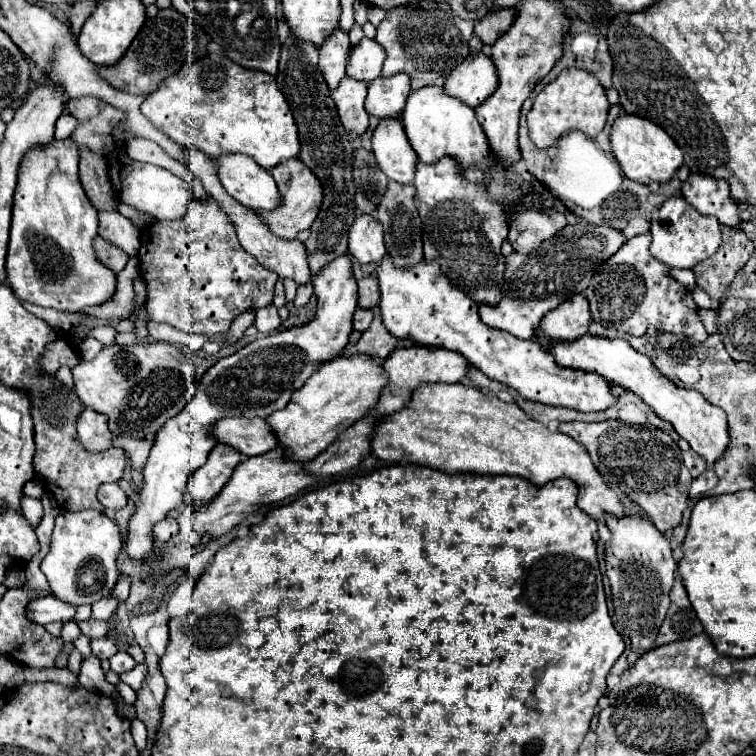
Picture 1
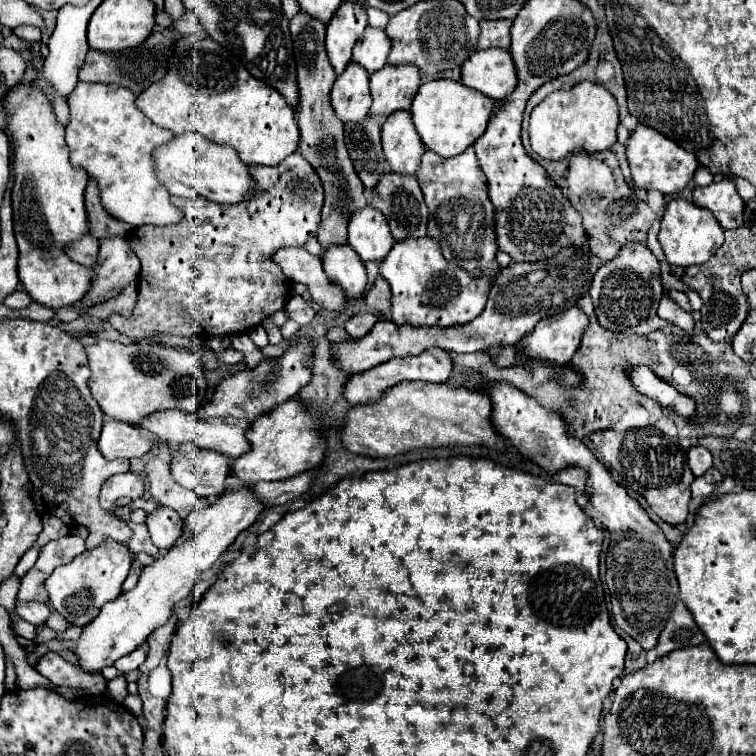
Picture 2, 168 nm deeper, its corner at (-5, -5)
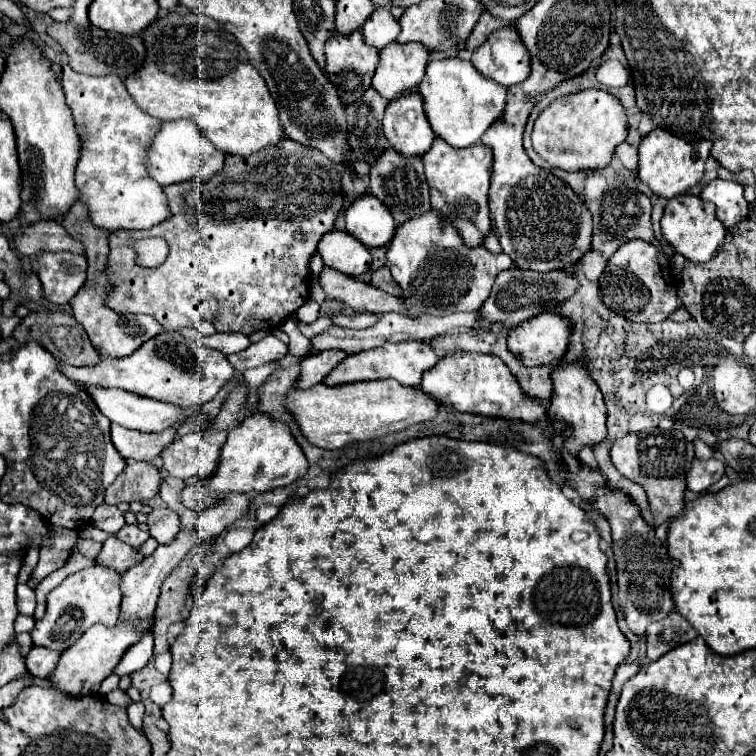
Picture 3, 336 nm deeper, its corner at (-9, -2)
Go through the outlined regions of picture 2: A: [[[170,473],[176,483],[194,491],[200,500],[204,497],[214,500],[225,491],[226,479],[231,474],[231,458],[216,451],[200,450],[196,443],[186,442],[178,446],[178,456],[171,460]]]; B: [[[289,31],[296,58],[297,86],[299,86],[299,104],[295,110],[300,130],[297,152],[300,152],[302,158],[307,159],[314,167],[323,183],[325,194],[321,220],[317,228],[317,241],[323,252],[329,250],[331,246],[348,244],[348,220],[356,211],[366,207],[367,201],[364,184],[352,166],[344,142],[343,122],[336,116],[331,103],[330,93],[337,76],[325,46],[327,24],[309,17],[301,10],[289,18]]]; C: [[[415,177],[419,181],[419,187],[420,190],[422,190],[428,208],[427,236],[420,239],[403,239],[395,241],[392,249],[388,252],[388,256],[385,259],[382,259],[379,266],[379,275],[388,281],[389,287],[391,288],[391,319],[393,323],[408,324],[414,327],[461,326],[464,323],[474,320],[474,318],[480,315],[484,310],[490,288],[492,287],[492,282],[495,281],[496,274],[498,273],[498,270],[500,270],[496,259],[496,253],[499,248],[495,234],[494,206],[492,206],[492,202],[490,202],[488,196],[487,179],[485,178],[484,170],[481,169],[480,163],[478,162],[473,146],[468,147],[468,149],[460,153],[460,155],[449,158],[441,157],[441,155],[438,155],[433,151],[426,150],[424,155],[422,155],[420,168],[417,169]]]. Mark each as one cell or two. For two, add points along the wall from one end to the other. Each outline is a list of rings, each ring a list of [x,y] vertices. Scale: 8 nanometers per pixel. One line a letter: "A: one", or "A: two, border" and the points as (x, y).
A: one
B: one
C: two, border (427, 236), (435, 240), (445, 258), (453, 259), (471, 275), (485, 275), (491, 282)

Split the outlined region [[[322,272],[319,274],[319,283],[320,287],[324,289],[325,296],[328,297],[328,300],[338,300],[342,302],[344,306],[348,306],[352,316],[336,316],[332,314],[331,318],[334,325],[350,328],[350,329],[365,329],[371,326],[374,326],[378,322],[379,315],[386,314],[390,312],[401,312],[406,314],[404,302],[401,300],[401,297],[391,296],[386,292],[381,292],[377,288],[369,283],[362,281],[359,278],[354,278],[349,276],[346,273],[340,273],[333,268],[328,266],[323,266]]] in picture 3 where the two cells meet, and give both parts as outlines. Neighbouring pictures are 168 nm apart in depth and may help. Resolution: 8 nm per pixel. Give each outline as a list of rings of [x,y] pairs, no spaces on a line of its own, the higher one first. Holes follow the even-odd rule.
[[[328,266],[323,267],[319,274],[319,283],[330,302],[338,300],[344,306],[352,308],[348,310],[350,312],[367,312],[374,315],[390,312],[407,313],[401,297],[381,292],[359,278],[340,273]]]
[[[350,312],[348,314],[352,316],[336,316],[335,314],[332,314],[331,318],[334,325],[350,329],[365,329],[374,326],[379,319],[379,315],[367,312]]]

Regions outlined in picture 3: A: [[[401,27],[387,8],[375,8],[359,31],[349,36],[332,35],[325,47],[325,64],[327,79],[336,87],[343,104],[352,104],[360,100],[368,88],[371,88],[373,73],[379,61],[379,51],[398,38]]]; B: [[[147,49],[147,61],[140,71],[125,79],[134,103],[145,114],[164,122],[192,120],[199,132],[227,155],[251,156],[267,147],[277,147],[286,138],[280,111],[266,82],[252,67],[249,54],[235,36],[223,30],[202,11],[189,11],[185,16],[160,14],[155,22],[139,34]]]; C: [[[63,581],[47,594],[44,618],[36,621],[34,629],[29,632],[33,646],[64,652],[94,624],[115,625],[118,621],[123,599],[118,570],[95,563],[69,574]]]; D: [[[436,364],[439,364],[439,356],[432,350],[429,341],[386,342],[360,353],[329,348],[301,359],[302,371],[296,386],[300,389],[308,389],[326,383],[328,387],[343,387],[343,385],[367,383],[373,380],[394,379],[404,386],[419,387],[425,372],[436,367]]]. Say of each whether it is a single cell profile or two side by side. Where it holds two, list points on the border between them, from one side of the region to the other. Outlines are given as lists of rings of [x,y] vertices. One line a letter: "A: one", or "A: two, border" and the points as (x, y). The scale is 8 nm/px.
A: two, border (359, 30), (363, 41), (378, 51)
B: one
C: one
D: two, border (353, 354), (345, 358), (324, 379), (325, 382)

